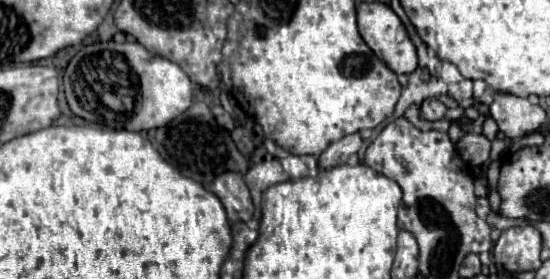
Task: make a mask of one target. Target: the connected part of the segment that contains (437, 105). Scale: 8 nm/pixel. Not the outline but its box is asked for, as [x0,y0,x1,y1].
[420,99,446,121]

